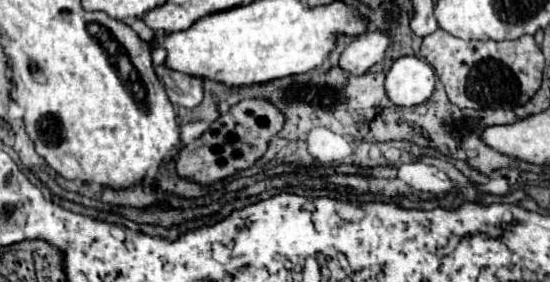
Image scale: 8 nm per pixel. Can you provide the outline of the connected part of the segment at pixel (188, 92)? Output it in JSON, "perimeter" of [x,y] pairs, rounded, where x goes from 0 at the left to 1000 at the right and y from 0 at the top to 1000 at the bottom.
{"perimeter":[[[307,238],[285,245],[285,266],[315,372],[358,379],[369,358],[369,280],[365,273],[325,259]]]}

